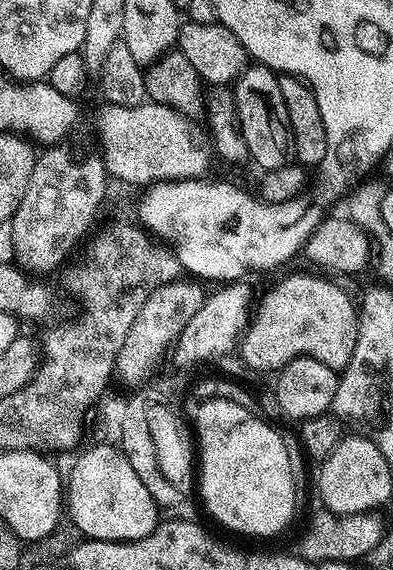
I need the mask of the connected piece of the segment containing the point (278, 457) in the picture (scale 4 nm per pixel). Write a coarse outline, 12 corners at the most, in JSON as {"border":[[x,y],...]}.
{"border":[[212,397],[196,484],[218,524],[274,536],[294,516],[282,433]]}

